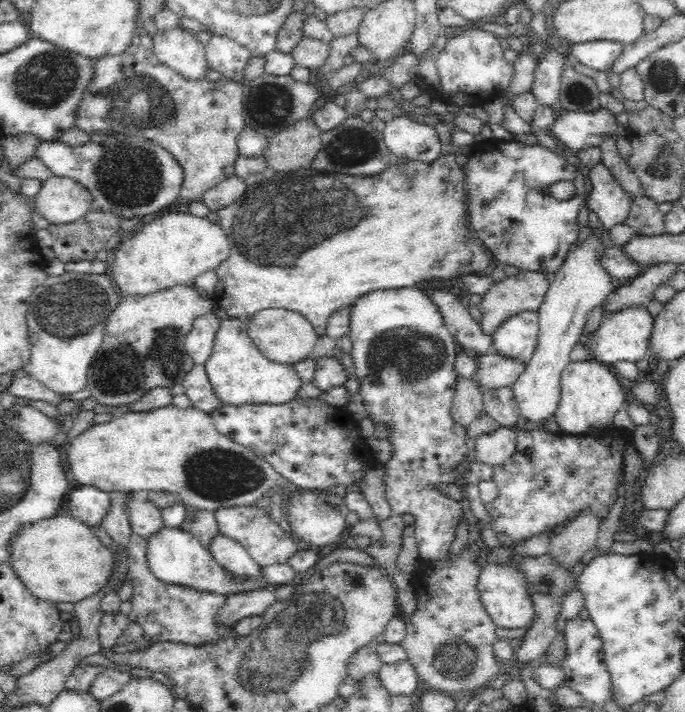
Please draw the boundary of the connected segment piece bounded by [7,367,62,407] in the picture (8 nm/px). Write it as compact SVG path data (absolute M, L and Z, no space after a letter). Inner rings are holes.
M22 367L13 372L12 382L8 384L7 391L15 397L45 400L56 407L62 400L62 394L50 390L34 377L30 377Z

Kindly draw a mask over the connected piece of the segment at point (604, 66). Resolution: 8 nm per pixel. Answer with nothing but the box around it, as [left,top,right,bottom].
[571,40,623,72]

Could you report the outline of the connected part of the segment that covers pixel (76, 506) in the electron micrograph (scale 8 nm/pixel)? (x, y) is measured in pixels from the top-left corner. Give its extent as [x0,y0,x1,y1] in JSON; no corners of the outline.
[63,486,111,529]

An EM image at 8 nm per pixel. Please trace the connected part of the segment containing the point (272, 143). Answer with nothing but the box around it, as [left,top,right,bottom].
[263,118,322,172]

